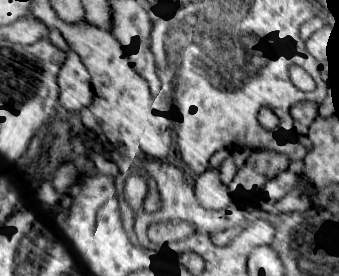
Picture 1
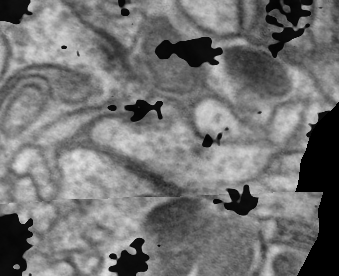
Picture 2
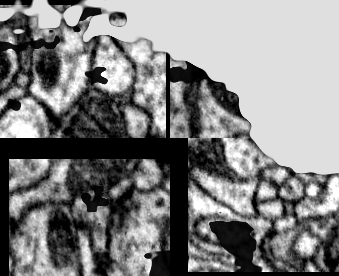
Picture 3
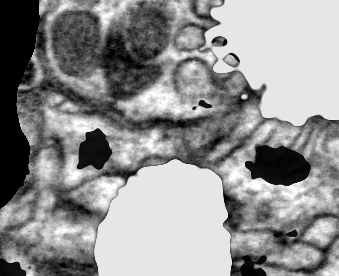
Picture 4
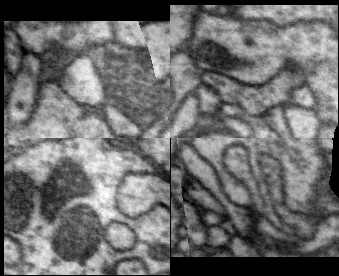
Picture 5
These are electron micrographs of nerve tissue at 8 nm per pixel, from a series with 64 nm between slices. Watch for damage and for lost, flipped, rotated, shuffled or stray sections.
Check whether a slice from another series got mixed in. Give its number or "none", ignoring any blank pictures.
none

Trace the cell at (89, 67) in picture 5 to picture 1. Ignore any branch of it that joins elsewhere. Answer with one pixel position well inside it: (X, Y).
(76, 87)

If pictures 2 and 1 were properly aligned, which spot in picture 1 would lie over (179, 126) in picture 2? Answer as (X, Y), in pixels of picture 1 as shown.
(97, 114)

